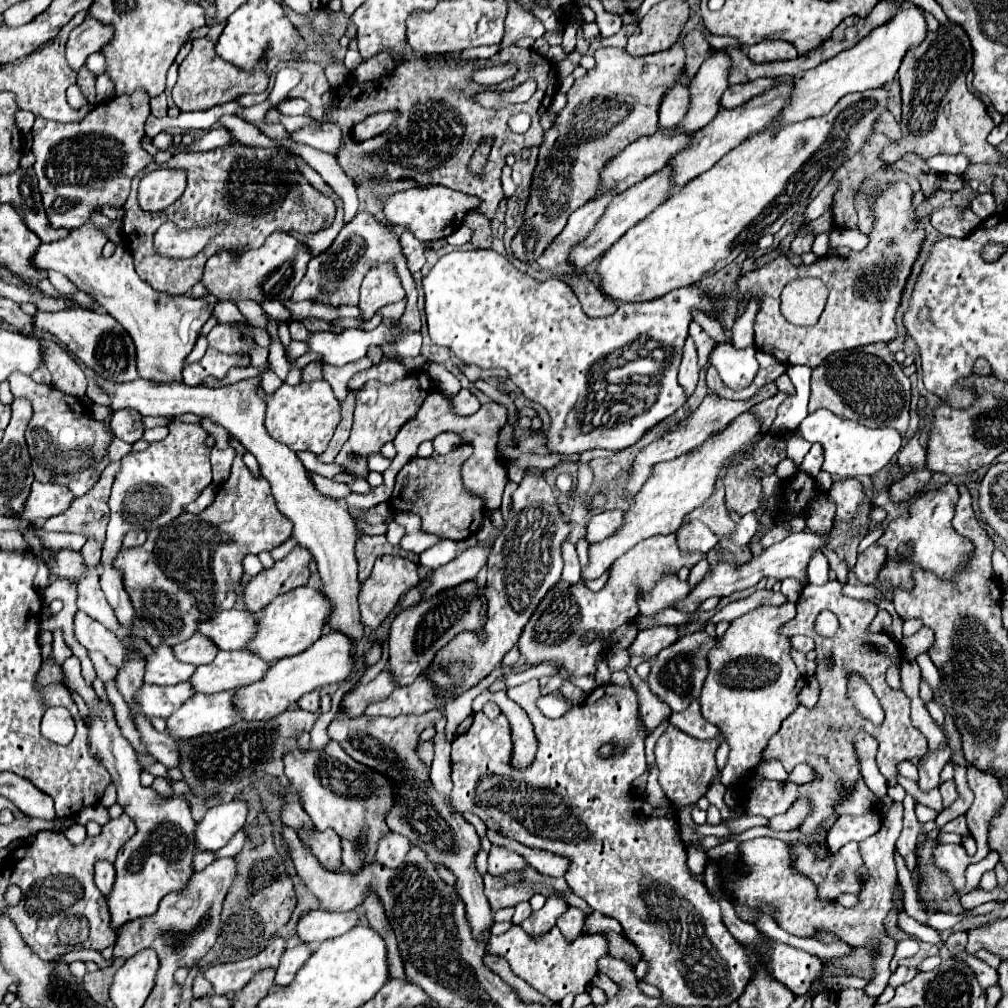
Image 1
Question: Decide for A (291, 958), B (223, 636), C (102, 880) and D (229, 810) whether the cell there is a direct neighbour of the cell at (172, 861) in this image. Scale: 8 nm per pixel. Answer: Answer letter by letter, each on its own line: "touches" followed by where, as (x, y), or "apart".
A: apart
B: apart
C: touches (114, 880)
D: touches (194, 837)

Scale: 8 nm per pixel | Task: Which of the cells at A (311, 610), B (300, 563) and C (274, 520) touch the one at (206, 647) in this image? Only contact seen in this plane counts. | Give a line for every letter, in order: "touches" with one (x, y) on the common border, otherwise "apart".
A: apart
B: apart
C: touches (185, 640)

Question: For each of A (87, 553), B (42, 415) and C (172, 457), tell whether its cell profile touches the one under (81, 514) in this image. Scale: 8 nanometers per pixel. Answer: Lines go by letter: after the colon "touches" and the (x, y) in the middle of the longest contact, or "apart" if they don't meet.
A: touches (95, 541)
B: touches (94, 483)
C: touches (108, 503)

